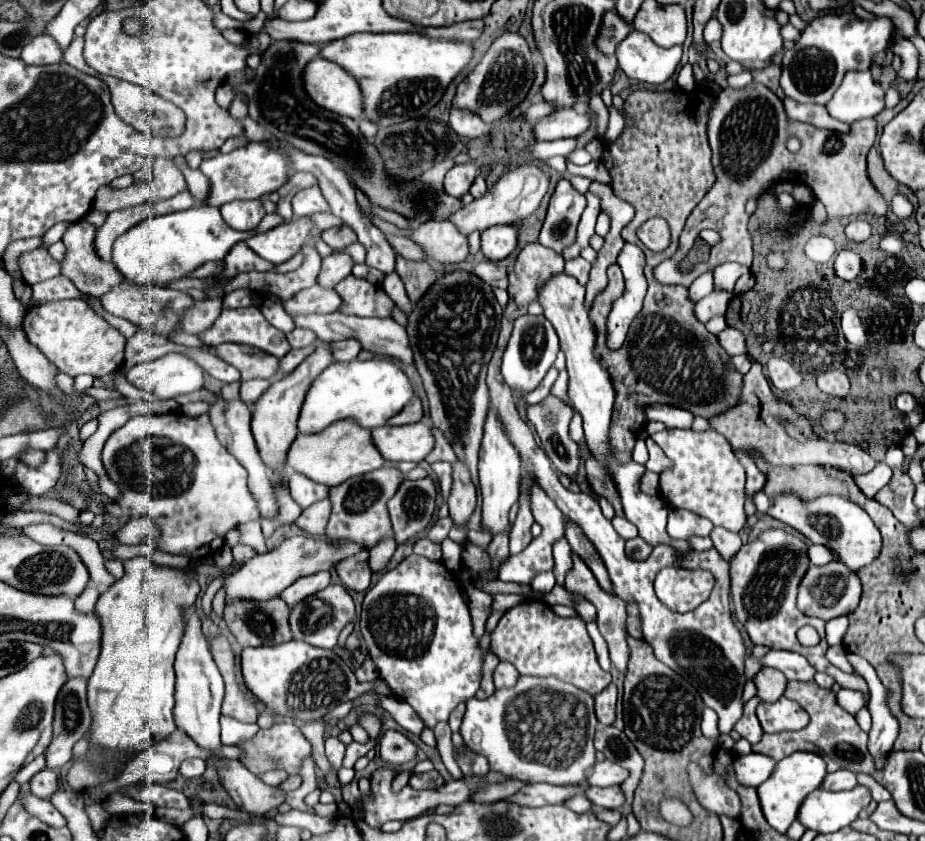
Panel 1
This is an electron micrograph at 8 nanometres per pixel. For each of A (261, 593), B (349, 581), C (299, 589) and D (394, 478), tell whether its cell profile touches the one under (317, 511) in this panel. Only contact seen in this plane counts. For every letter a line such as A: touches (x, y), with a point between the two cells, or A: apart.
A: touches (312, 535)
B: apart
C: apart
D: touches (328, 517)

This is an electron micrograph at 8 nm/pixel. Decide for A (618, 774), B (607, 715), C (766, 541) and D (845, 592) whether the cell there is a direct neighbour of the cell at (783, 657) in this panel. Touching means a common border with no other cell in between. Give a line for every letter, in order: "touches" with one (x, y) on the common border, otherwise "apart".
A: apart
B: apart
C: touches (799, 654)
D: apart

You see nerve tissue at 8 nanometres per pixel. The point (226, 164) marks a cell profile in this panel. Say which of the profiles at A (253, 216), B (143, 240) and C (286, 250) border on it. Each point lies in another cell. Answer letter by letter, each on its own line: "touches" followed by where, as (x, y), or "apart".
A: touches (240, 199)
B: touches (208, 206)
C: apart

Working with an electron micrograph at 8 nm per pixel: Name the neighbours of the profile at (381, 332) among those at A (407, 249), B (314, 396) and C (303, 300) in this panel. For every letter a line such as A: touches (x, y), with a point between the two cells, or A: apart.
A: apart
B: touches (389, 358)
C: touches (314, 313)

